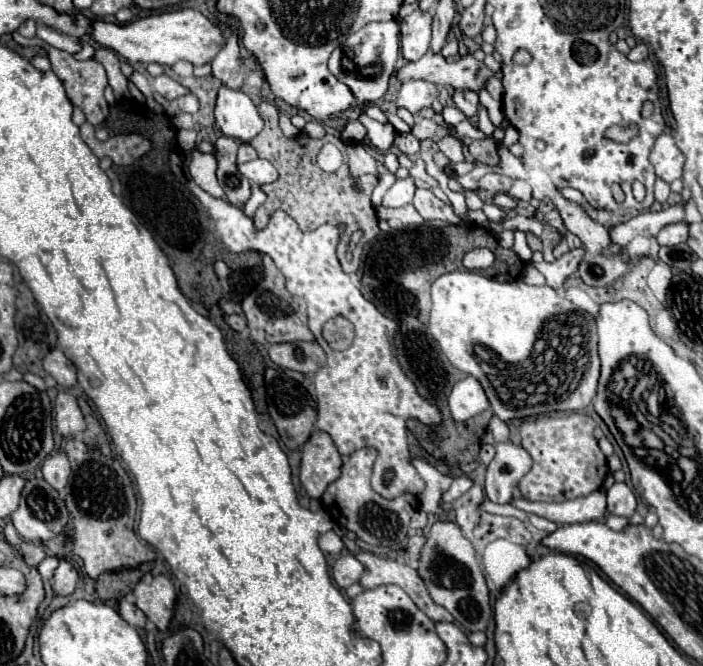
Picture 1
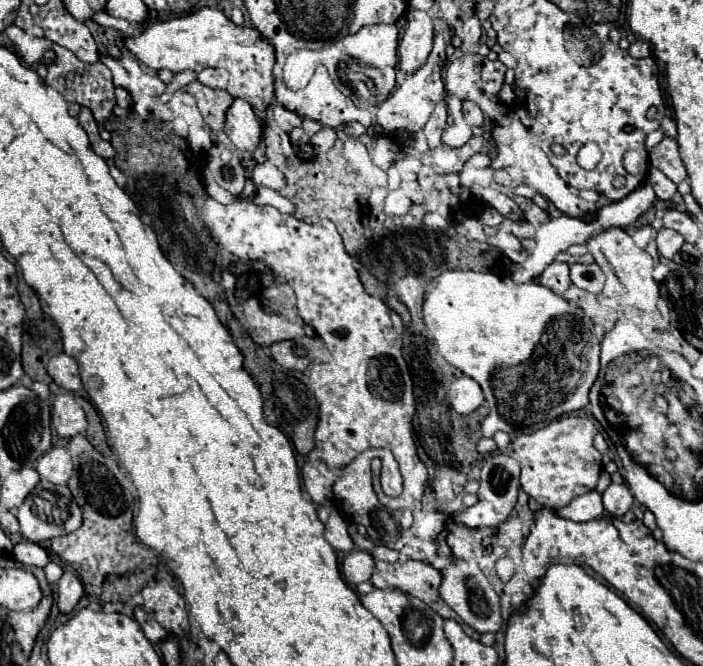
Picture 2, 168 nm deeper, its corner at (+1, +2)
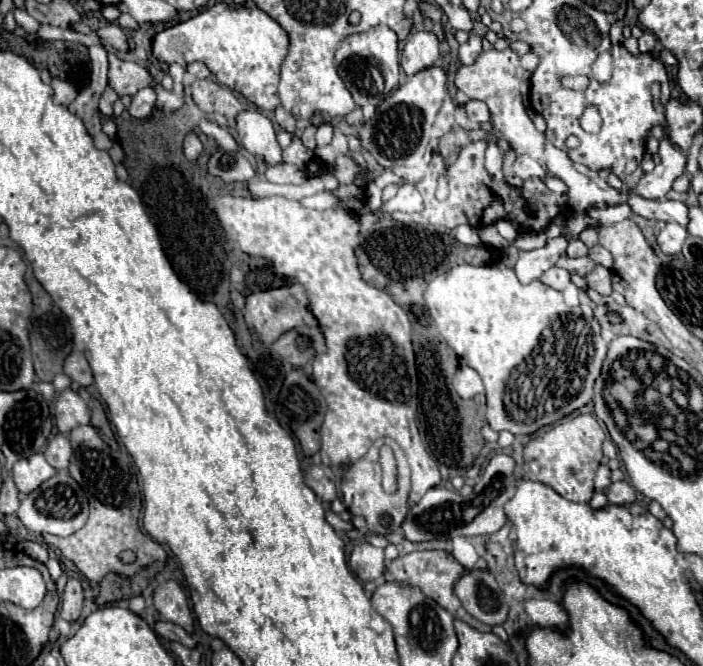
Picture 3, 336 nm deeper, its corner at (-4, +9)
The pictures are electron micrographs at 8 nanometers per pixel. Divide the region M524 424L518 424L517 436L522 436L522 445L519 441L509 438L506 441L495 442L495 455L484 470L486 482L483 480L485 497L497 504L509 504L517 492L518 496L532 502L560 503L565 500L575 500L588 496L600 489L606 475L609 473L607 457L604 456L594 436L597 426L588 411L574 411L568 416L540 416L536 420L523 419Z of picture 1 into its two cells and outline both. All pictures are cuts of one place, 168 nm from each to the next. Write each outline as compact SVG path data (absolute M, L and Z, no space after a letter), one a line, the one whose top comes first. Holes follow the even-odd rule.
M574 411L568 416L540 416L536 420L523 419L524 424L518 424L517 436L522 436L522 445L532 457L532 467L524 475L516 490L518 496L532 502L560 503L565 500L575 500L588 496L600 489L606 475L609 473L607 457L604 456L594 436L594 429L597 426L595 420L588 411Z
M509 438L506 441L495 442L495 455L484 470L486 482L483 480L485 497L497 504L509 504L517 492L520 480L530 471L532 457L521 446L519 441Z

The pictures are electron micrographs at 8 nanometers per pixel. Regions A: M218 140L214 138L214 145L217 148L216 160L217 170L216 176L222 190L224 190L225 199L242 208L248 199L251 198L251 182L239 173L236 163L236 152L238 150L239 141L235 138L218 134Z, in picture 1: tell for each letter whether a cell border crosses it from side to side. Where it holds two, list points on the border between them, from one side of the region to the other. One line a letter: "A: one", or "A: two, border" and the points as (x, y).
A: one

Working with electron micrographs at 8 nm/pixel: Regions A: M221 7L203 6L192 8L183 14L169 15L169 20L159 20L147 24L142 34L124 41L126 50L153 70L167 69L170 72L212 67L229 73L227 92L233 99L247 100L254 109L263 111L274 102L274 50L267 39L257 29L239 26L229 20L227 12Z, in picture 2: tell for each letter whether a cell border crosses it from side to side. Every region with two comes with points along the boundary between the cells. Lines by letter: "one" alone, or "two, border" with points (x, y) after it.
A: one

